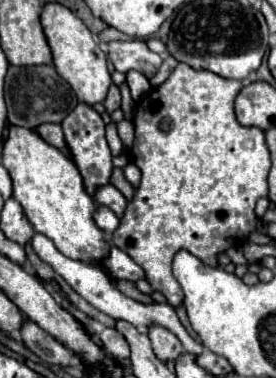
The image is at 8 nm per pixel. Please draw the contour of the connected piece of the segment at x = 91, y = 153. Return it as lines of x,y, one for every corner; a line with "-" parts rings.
79,103
61,123
63,127
63,135
65,135
65,143
67,143
67,149
71,153
71,159
75,163
75,167
79,169
81,177
83,177
83,185
85,185
85,191
95,197
95,191
103,185
109,183
109,177
111,177
111,171
113,171
113,155
109,151
109,145
107,145
107,139
105,139
105,123
101,119
101,115
85,105
85,103

